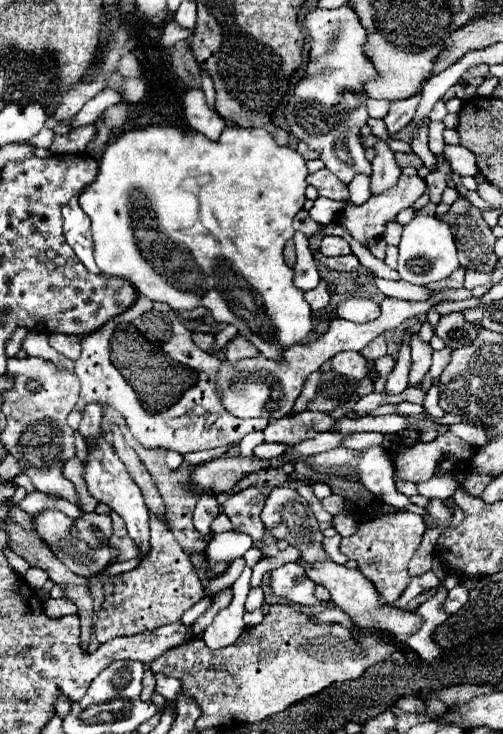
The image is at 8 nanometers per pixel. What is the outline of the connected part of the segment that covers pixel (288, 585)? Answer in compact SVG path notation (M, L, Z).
M288 562L276 570L270 570L270 588L278 598L286 598L294 604L326 604L314 596L316 582L308 580L304 568L298 562Z

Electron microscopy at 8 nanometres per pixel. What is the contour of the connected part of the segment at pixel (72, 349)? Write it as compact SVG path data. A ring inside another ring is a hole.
M50 334L49 344L56 348L62 356L76 360L80 356L80 340L76 336L64 336L64 334Z

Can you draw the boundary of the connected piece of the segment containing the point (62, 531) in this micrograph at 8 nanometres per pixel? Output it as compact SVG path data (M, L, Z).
M48 510L34 518L36 530L46 540L46 544L52 548L52 552L78 576L88 578L98 572L102 572L110 562L114 562L116 552L112 548L100 548L92 550L82 540L76 540L68 528L72 526L72 520L64 516L62 512Z

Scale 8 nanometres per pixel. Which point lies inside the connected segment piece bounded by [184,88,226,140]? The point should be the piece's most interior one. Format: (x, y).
(200, 117)

